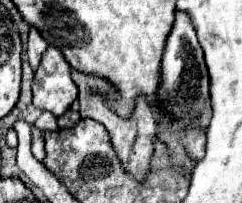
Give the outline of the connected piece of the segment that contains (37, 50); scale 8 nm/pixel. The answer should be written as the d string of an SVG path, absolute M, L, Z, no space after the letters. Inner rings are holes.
M35 26L29 28L29 46L27 46L27 56L29 56L29 64L35 70L39 66L39 60L43 56L43 50L47 50L47 42L41 38L41 34L37 32Z

